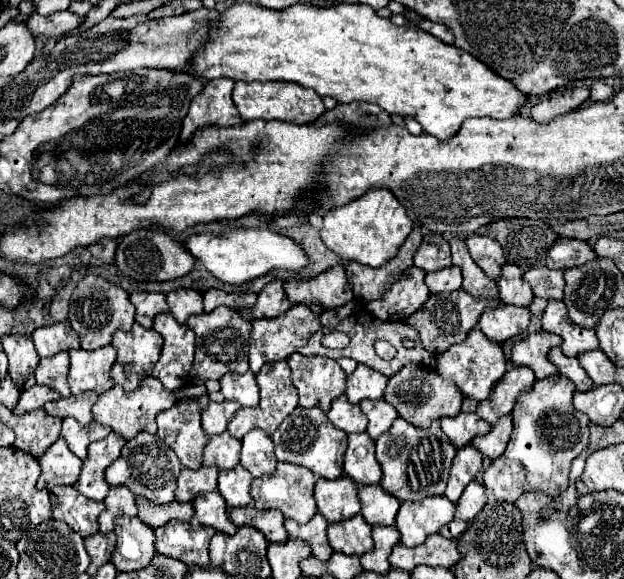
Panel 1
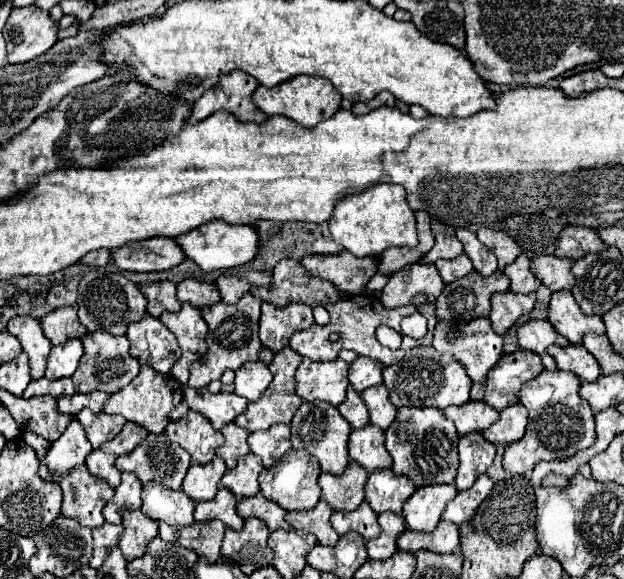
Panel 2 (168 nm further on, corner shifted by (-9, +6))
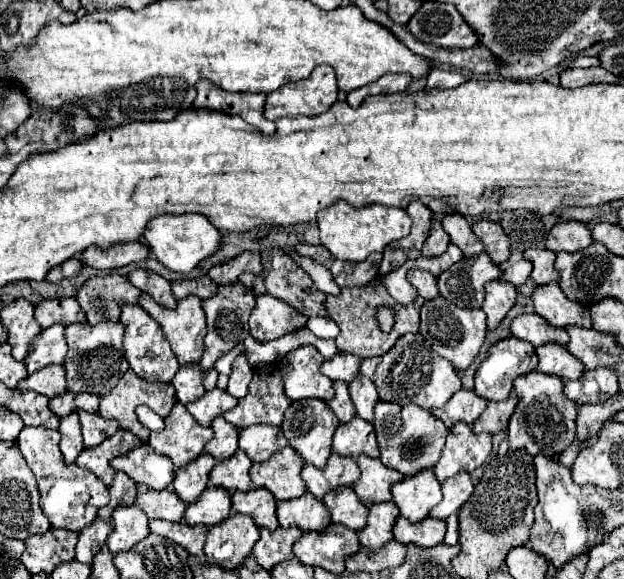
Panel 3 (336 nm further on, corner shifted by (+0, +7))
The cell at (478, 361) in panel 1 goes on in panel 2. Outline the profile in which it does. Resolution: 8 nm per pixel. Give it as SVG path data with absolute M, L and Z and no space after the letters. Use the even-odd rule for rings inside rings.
M440 318L436 328L434 328L434 342L432 342L432 346L436 350L440 350L440 352L450 352L456 360L460 360L464 364L468 376L474 382L484 382L486 374L490 372L490 368L502 356L502 336L498 336L492 330L492 322L488 318L474 318L474 320L462 322L462 324L444 322Z

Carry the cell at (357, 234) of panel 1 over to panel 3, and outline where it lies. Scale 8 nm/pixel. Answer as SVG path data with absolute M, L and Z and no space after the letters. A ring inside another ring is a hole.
M337 201L317 213L317 225L321 231L321 243L331 251L333 257L359 263L365 261L371 253L381 253L391 241L407 237L411 219L405 209L397 207L385 207L377 203L367 207L353 207L347 201Z

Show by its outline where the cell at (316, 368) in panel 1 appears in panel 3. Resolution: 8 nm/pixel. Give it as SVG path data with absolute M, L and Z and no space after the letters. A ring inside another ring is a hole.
M303 345L295 351L289 351L279 361L279 369L285 381L285 395L291 397L291 401L305 397L329 401L335 395L333 381L319 371L323 361L325 359L315 345Z

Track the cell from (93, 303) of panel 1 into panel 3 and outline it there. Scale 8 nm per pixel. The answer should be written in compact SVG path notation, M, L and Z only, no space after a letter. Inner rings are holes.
M117 273L91 277L77 291L77 301L87 317L89 325L97 325L101 321L119 321L121 307L137 305L141 291L129 283L127 277Z

